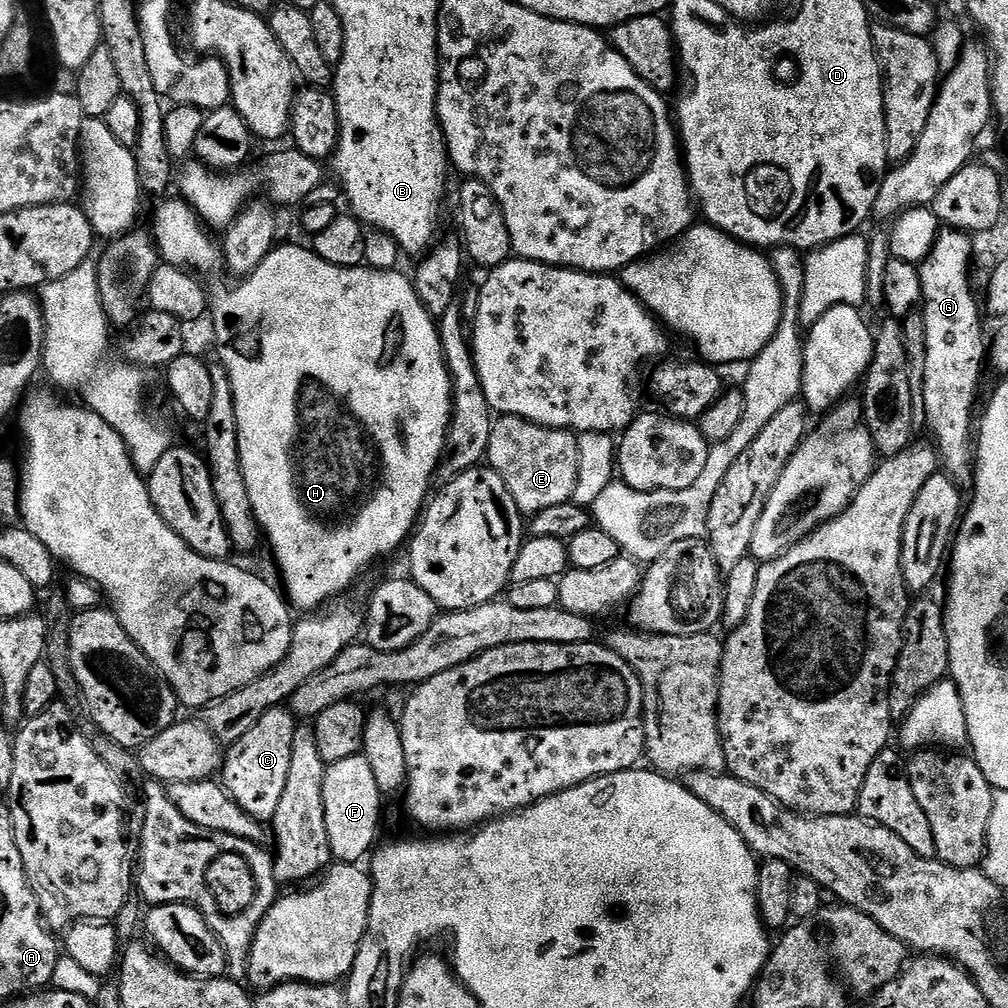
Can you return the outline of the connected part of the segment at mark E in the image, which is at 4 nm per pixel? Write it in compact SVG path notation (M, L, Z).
M500 416L493 419L490 430L490 446L486 457L487 467L493 468L506 482L514 502L521 513L535 514L547 507L569 503L572 492L578 486L578 470L580 469L580 441L577 433L567 428L547 428L532 424L517 416Z

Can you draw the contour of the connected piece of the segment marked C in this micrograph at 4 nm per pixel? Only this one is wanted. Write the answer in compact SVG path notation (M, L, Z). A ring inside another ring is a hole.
M287 707L266 710L262 719L237 744L227 749L218 773L224 788L256 820L270 822L278 810L282 790L286 790L286 777L290 774L290 750L298 720Z

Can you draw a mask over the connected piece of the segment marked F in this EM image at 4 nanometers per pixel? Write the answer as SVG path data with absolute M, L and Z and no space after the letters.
M362 754L342 758L342 762L327 765L322 782L322 806L326 810L326 838L330 842L332 860L341 864L360 864L377 847L376 835L380 832L380 799L382 793L370 762Z

